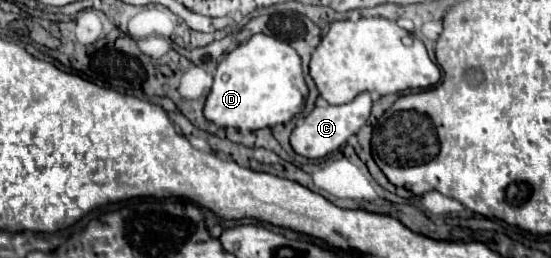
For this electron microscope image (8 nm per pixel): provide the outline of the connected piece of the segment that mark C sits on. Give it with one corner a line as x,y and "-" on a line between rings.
360,93
356,99
344,105
326,105
326,107
314,107
310,115
306,115
292,131
290,143
292,149
308,159
320,159
326,157
328,153
340,149
350,135
354,135
370,117
372,109
372,97
370,93

